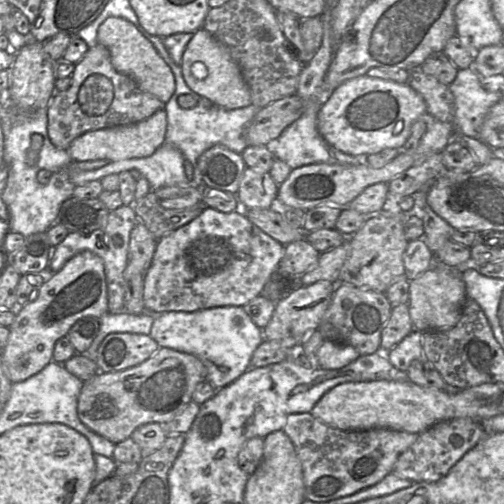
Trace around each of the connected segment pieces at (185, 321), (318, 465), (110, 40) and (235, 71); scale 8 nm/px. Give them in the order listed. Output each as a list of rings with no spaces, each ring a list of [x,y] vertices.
[[[240,306],[155,313],[149,336],[159,347],[198,357],[207,369],[206,381],[216,390],[229,385],[251,368],[252,355],[264,340],[262,329]]]
[[[310,412],[290,414],[284,432],[291,439],[302,465],[305,498],[326,502],[371,487],[392,472],[398,457],[418,434],[389,428],[344,431],[331,427]]]
[[[109,17],[98,28],[98,43],[110,53],[114,69],[131,77],[143,91],[166,104],[175,92],[174,75],[154,46],[131,22],[118,17]]]
[[[203,28],[194,32],[188,43],[183,54],[181,69],[188,87],[217,107],[233,110],[252,104],[250,89],[230,50]]]

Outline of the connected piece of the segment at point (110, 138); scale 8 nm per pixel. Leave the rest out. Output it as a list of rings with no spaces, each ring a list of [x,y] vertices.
[[[163,108],[151,117],[136,124],[87,132],[70,144],[67,153],[73,162],[103,159],[118,162],[145,158],[153,155],[158,148],[165,144],[166,131],[167,114]]]

